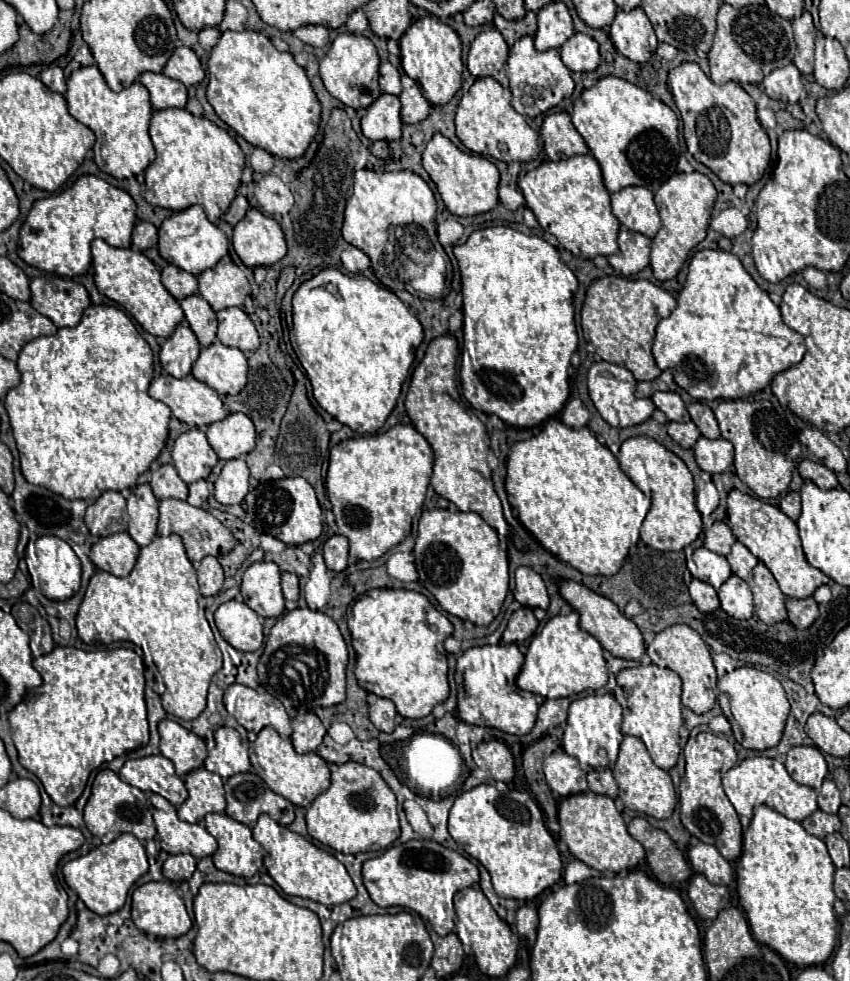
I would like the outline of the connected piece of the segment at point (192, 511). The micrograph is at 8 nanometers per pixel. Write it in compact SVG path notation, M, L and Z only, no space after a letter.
M166 498L160 500L160 522L158 522L158 536L168 536L168 534L178 534L186 546L188 558L196 564L200 562L204 556L212 554L212 556L222 556L228 554L234 548L234 536L232 532L218 520L214 518L210 512L190 506L184 500L176 500L176 498Z

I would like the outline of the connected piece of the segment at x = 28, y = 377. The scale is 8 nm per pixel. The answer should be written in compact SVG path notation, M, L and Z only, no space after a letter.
M88 306L84 310L84 316L80 320L78 326L74 328L60 328L54 336L40 336L32 342L28 342L22 350L20 350L20 356L18 356L18 370L22 374L22 382L12 388L4 400L4 406L8 410L8 416L10 416L10 426L12 426L12 432L14 432L14 438L16 438L16 446L18 446L18 452L20 452L20 464L22 464L22 474L24 478L30 482L30 484L36 484L36 486L46 486L48 490L54 490L56 494L62 494L64 498L82 498L82 500L96 500L104 490L126 490L130 488L136 478L140 474L144 474L152 460L158 458L160 450L166 446L166 440L168 440L168 420L170 420L170 408L154 398L148 396L148 388L150 388L150 380L152 380L152 374L154 374L154 368L152 368L152 350L148 346L148 342L140 336L140 332L136 330L136 326L132 324L132 320L116 306Z

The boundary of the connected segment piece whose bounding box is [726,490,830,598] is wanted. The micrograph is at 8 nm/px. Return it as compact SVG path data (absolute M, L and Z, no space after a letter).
M740 490L728 492L728 518L726 518L730 530L742 542L758 560L762 560L768 570L774 574L776 582L780 584L780 590L784 596L790 598L808 598L814 594L814 590L822 584L828 584L828 576L822 574L818 568L810 566L800 544L798 526L776 506L766 504L762 500L752 498L750 494L742 494Z

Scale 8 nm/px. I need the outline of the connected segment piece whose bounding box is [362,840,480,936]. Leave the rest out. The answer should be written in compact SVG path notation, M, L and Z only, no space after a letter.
M410 840L388 848L382 856L366 860L362 864L362 878L370 898L386 906L404 906L418 912L428 920L438 936L446 936L454 930L454 904L452 898L458 890L468 888L480 880L478 868L462 854L444 848L434 840Z

